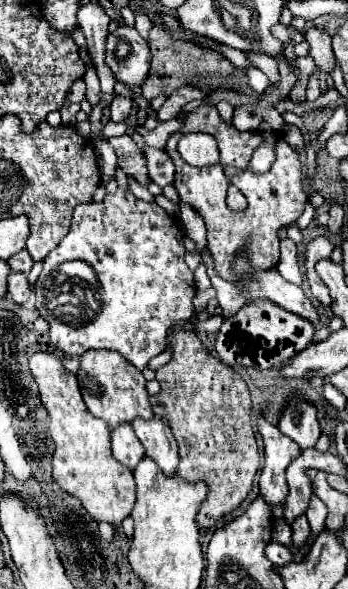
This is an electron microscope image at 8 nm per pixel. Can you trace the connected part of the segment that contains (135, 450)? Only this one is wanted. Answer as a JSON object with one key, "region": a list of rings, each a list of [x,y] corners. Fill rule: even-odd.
{"region":[[[131,422],[119,424],[111,432],[111,442],[113,442],[113,456],[131,470],[139,464],[139,460],[145,454],[145,450],[141,448],[141,442],[137,440],[137,434],[133,432]]]}

